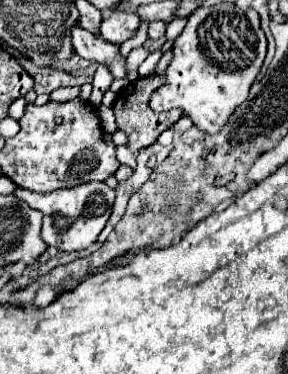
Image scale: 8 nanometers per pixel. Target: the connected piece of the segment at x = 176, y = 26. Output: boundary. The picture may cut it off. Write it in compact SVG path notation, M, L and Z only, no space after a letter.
M175 18L167 25L165 36L169 39L175 39L180 35L184 26L186 25L187 18Z

